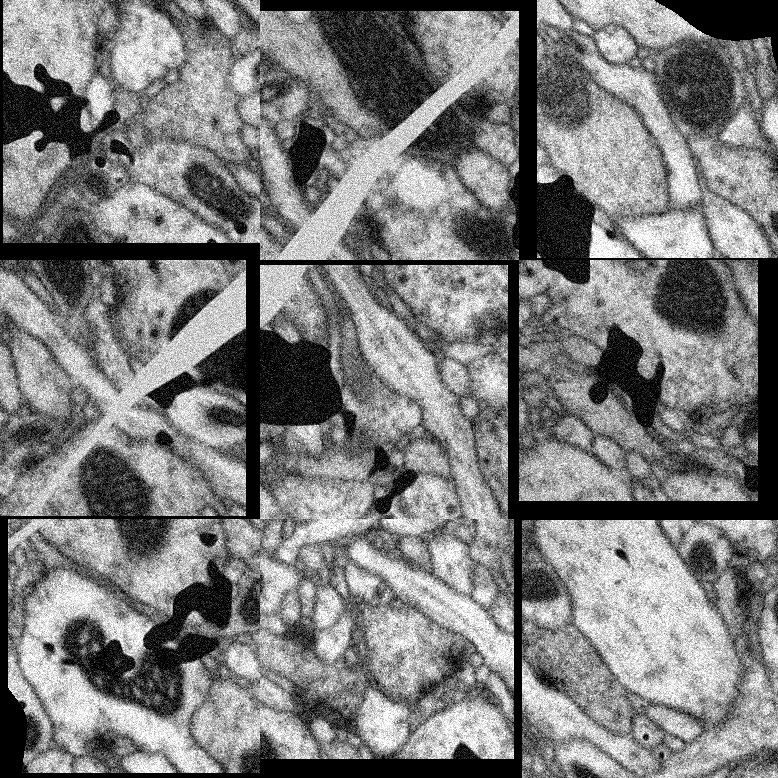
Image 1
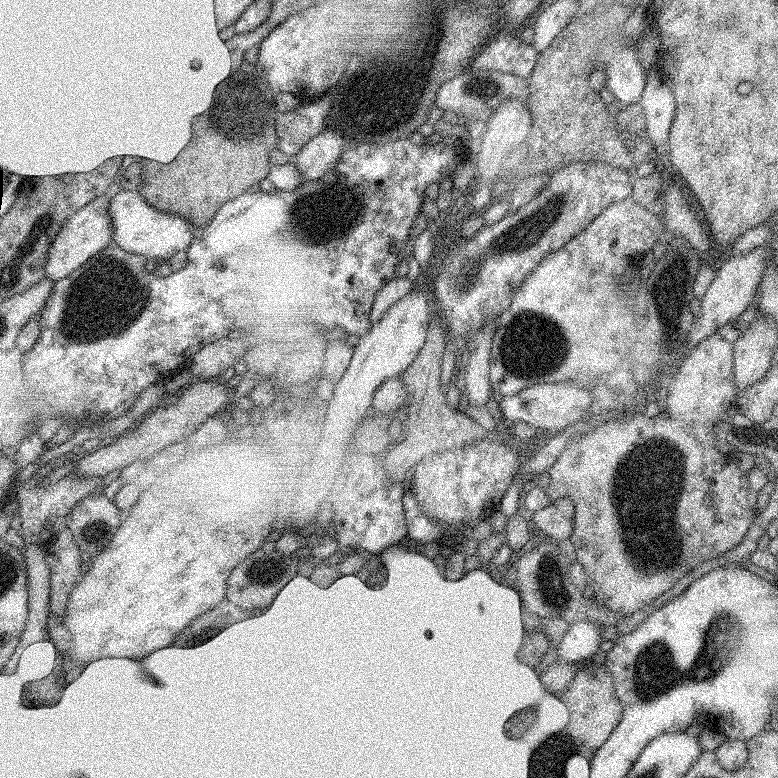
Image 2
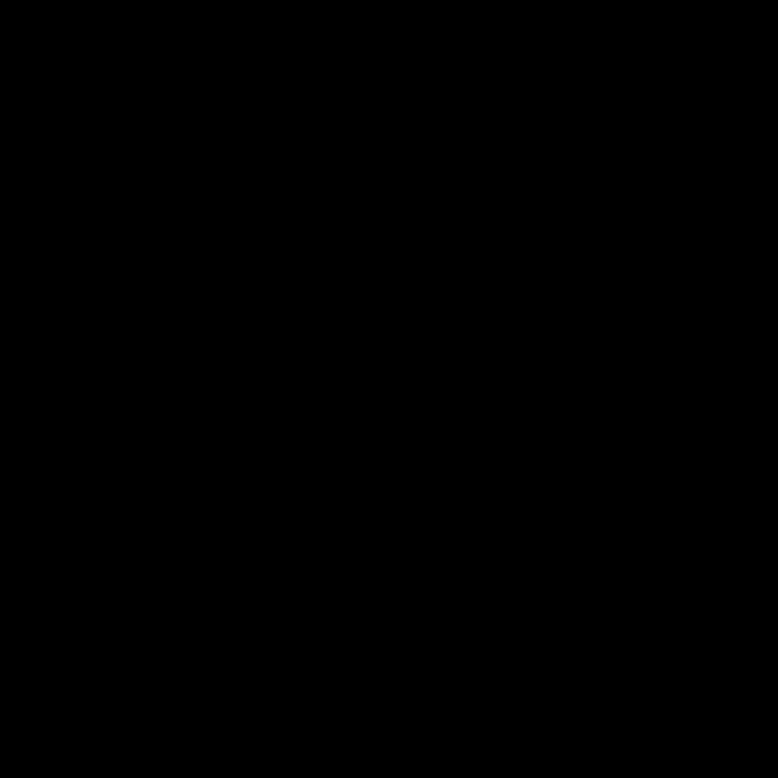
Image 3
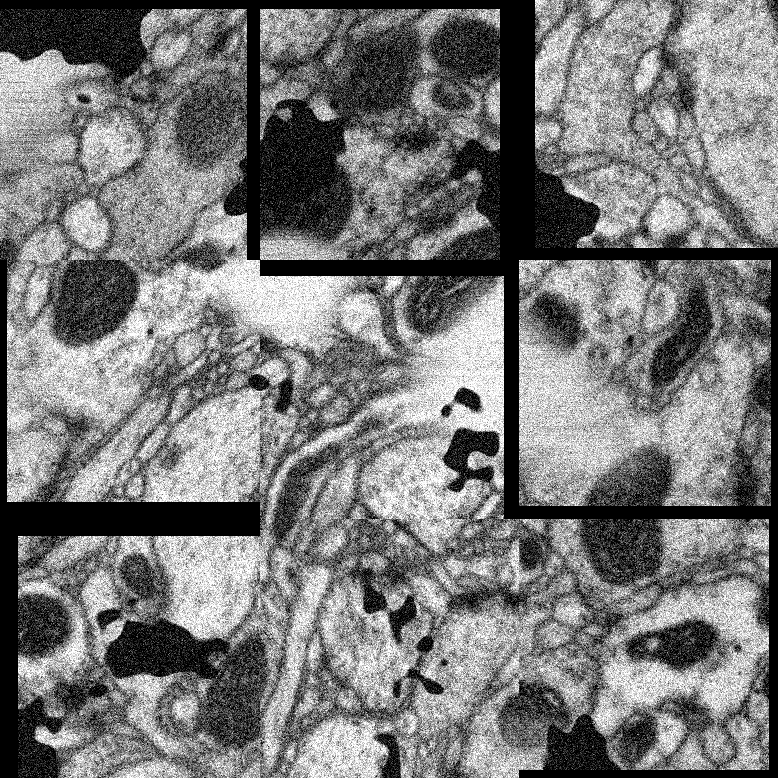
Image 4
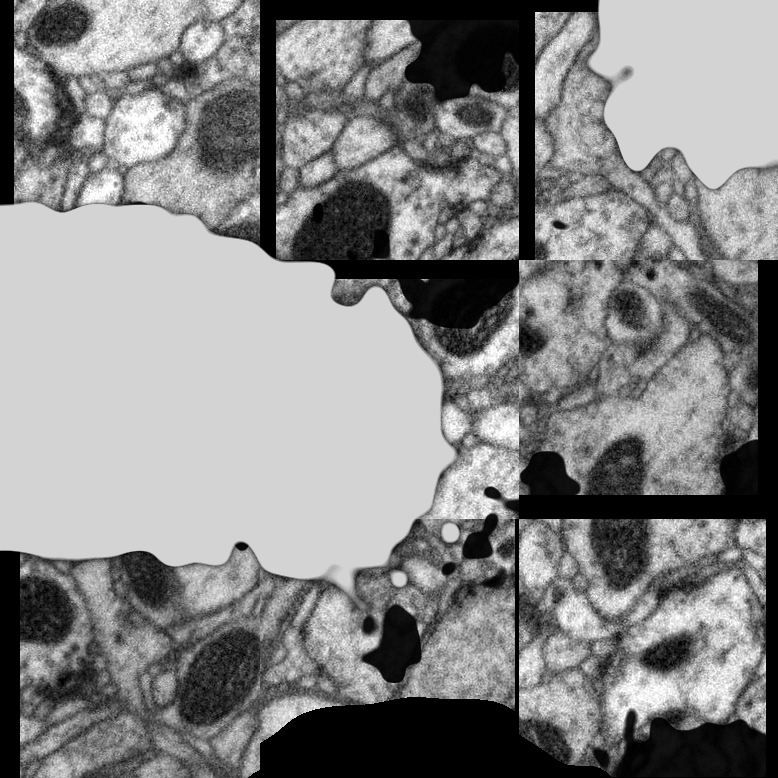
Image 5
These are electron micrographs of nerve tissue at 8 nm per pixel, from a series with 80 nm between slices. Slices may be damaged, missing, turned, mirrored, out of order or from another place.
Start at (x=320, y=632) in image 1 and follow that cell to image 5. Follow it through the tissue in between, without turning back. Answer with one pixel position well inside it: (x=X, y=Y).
(x=433, y=581)

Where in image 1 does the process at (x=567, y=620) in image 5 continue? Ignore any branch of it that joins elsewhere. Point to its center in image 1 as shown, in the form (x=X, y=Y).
(x=238, y=659)

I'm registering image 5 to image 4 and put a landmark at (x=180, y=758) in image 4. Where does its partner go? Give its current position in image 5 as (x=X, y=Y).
(x=159, y=736)

